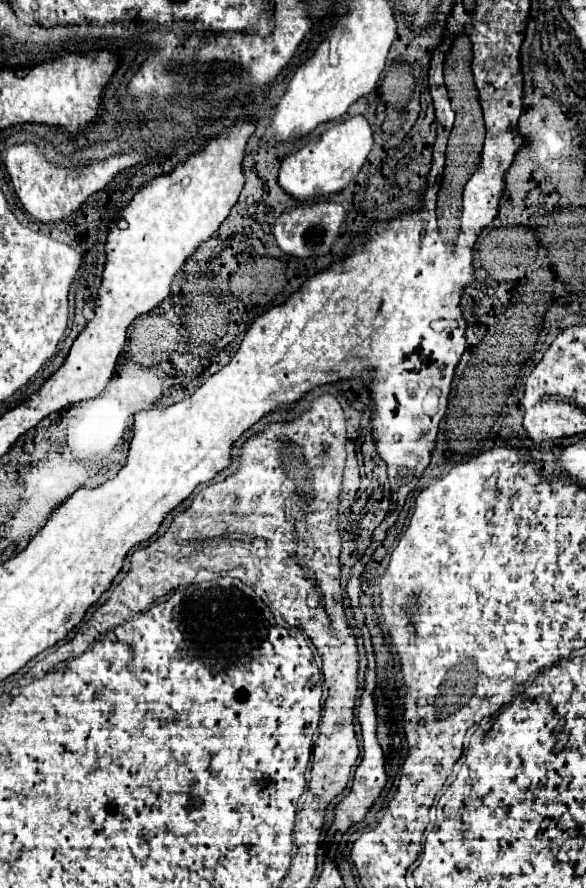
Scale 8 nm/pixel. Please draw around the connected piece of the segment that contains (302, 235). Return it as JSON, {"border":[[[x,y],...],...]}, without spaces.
{"border":[[[310,203],[310,205],[304,205],[304,207],[290,209],[290,211],[282,213],[274,223],[276,243],[286,255],[298,257],[298,259],[326,255],[326,253],[330,253],[334,241],[340,235],[344,215],[346,213],[344,213],[342,205],[338,205],[338,203]]]}

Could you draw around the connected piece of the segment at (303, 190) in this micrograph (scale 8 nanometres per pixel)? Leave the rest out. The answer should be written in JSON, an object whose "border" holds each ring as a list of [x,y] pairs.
{"border":[[[350,117],[326,129],[316,141],[310,141],[296,153],[284,157],[278,183],[290,197],[298,201],[310,201],[316,197],[340,193],[358,177],[358,171],[366,163],[370,149],[372,149],[372,129],[368,121],[364,117]]]}

